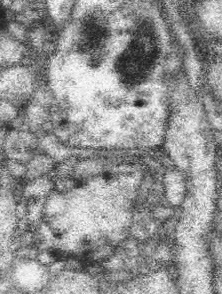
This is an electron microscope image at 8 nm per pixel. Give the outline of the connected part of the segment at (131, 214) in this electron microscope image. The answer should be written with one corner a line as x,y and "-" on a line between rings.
130,159
122,164
105,166
97,177
79,182
67,192
51,192
45,200
39,224
34,228
35,248
77,254
81,258
89,254
87,242
91,240
99,242
99,246
109,244
116,248
132,234
132,223
138,218
135,201
147,171
138,160

